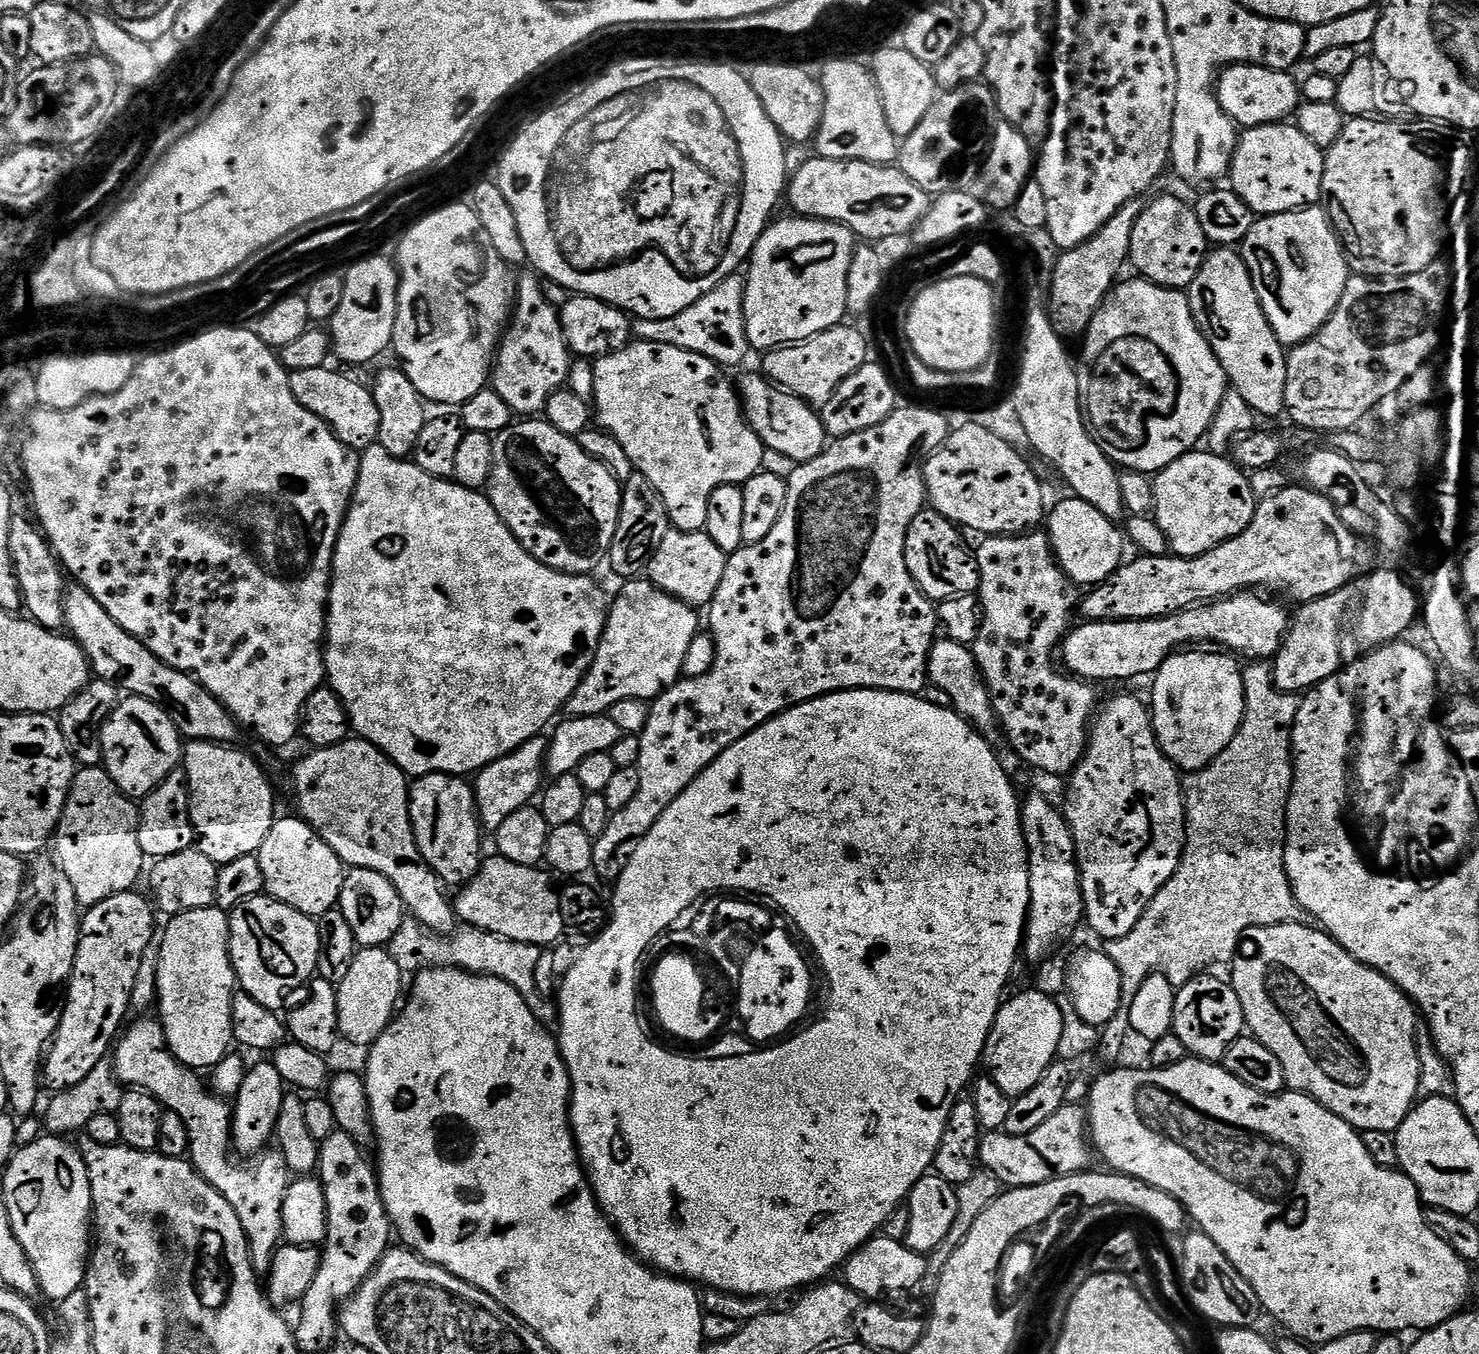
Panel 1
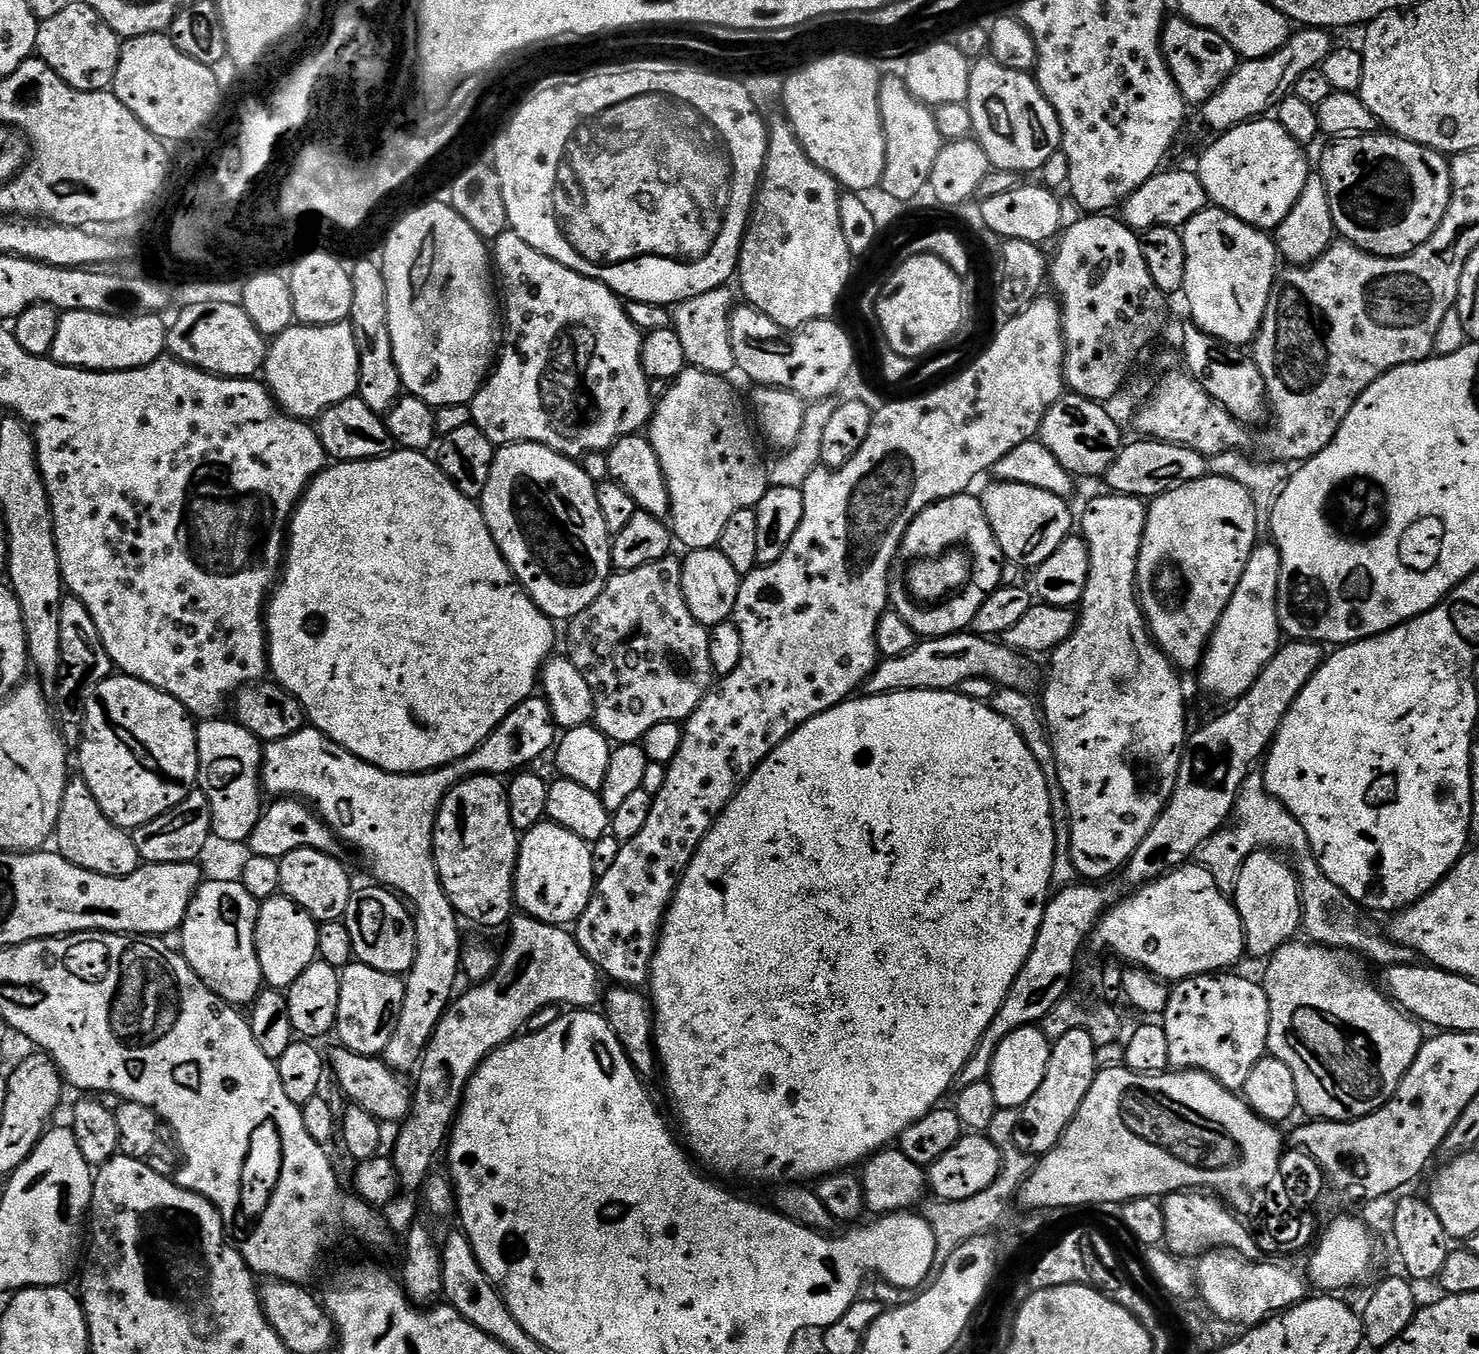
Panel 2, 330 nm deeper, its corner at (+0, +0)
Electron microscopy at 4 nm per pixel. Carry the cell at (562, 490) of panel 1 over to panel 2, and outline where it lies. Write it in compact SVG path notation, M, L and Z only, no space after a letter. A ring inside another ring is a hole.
M517 442L496 448L496 456L492 459L490 466L490 482L486 482L486 490L478 498L480 513L484 515L486 526L494 538L498 550L503 554L504 561L510 566L517 582L524 588L525 594L538 606L538 610L542 610L554 622L561 622L560 620L571 622L575 616L582 614L582 610L586 610L586 606L590 606L590 602L594 602L594 598L598 598L598 594L602 594L608 577L614 572L612 567L612 537L608 535L606 521L602 518L602 510L598 508L596 485L597 481L591 480L586 474L586 470L573 457L555 452L554 449L547 448L544 444Z

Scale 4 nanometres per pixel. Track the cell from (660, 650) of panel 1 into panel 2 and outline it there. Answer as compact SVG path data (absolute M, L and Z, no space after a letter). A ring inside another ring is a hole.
M543 695L527 696L522 703L495 728L469 756L454 761L429 772L387 772L362 758L350 754L338 742L316 728L306 726L290 738L278 738L263 745L262 788L265 793L273 792L276 798L299 798L307 802L318 813L321 820L348 844L360 848L368 868L377 885L399 894L414 909L416 921L416 957L412 968L404 980L402 1014L398 1014L398 1026L394 1026L394 1038L382 1054L385 1064L401 1074L408 1074L419 1065L426 1046L438 1026L438 1022L448 1010L457 991L456 979L462 976L462 939L460 940L461 917L450 902L436 869L434 830L436 816L444 801L444 796L455 784L467 780L469 776L491 774L497 778L507 777L527 769L539 756L553 751L558 740L558 729L552 719L552 711Z

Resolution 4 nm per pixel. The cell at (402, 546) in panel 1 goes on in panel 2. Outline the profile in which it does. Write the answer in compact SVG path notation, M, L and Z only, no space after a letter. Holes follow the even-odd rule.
M393 450L387 456L380 456L377 460L350 460L347 462L336 462L325 467L319 476L312 479L304 495L300 497L300 502L292 514L292 523L288 526L288 538L286 541L286 559L282 569L282 575L271 593L266 604L266 635L268 638L268 667L275 683L281 684L287 692L294 694L298 702L302 702L304 715L307 723L316 728L322 734L326 734L338 746L342 746L350 754L362 758L367 764L378 766L387 772L429 772L435 768L441 768L447 764L452 764L464 756L469 756L473 750L482 743L527 696L533 695L537 691L542 680L542 673L546 661L549 659L552 647L556 644L556 628L554 621L546 616L542 610L524 592L522 585L517 582L516 576L510 570L510 566L504 561L504 556L498 550L494 538L484 521L484 515L480 513L480 505L475 499L462 490L452 481L446 473L440 469L439 463L435 459L431 460L431 455L423 452L410 452L407 450Z

